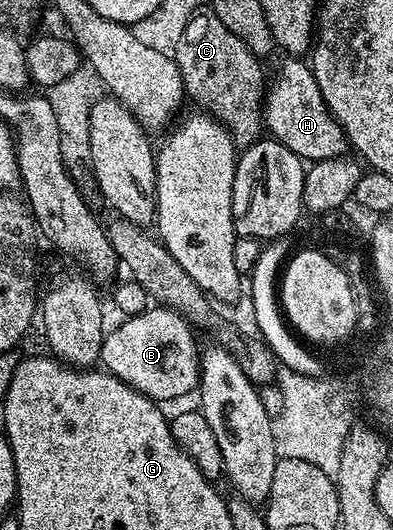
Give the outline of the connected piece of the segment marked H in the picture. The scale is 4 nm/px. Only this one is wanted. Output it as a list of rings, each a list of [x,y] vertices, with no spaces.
[[[284,58],[276,77],[271,77],[264,98],[264,127],[271,139],[284,144],[305,162],[338,159],[350,148],[342,126],[330,114],[322,90],[318,90],[311,67],[300,58]]]

